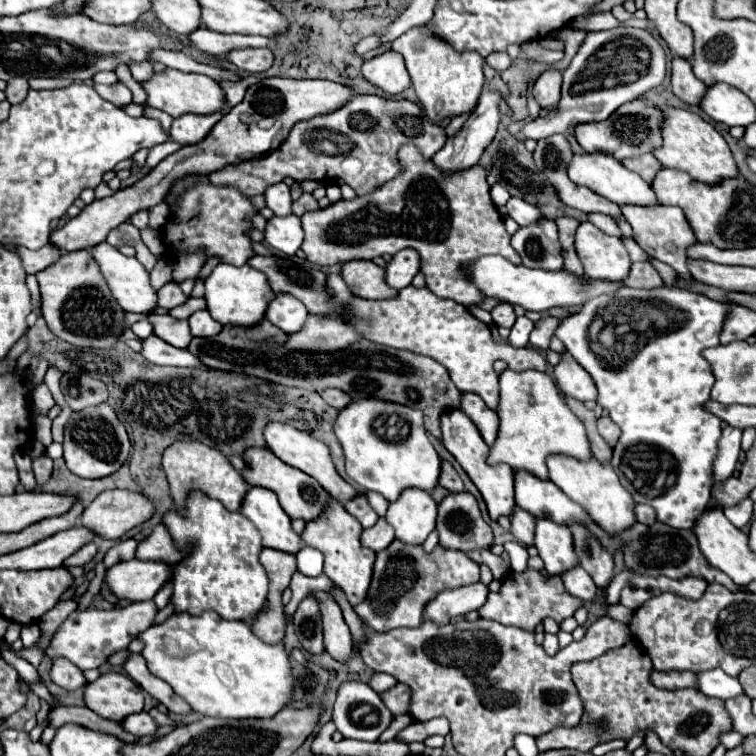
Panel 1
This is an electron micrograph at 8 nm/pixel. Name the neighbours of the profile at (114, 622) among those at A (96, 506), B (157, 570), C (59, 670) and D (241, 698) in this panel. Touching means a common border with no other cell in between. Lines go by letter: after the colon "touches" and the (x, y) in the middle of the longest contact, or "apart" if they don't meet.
A: apart
B: touches (142, 600)
C: touches (68, 660)
D: touches (144, 629)

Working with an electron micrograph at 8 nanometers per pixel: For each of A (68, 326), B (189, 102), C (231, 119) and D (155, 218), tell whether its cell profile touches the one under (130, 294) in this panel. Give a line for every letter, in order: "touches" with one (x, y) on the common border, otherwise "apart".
A: touches (106, 281)
B: apart
C: touches (96, 243)
D: apart

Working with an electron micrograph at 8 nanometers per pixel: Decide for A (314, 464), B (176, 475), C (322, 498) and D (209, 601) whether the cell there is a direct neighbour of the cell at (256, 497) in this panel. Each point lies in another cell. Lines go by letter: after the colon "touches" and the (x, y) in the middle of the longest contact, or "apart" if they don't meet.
A: apart
B: touches (242, 498)
C: touches (277, 499)
D: touches (254, 526)

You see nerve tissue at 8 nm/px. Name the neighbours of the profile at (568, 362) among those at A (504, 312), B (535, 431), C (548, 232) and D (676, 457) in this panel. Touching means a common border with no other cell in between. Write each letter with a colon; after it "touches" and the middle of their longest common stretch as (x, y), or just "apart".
A: apart
B: touches (558, 388)
C: apart
D: touches (584, 369)

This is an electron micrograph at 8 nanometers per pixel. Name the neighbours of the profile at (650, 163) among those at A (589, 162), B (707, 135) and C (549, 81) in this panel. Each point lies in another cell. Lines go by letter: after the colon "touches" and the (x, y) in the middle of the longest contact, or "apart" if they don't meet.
A: touches (636, 173)
B: touches (658, 159)
C: apart

